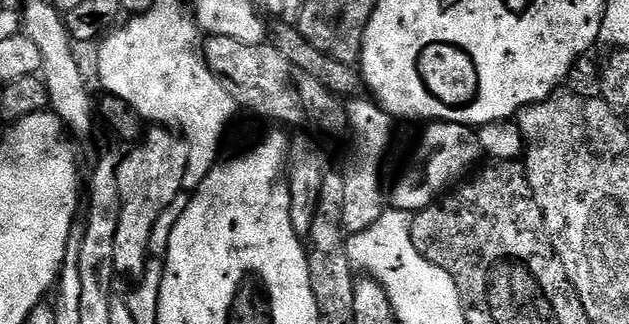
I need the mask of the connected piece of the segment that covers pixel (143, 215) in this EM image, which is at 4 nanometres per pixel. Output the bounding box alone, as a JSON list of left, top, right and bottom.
[113,125,189,277]

